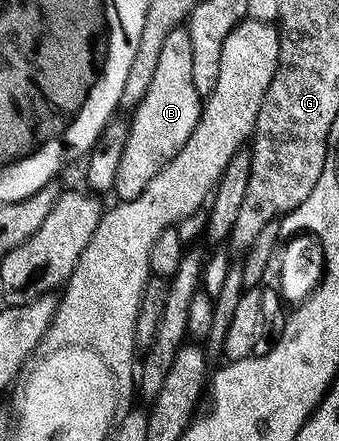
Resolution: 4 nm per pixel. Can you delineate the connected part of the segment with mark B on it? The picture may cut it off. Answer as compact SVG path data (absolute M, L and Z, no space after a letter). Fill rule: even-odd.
M187 26L174 28L166 36L161 51L158 52L158 65L150 80L146 97L131 112L128 136L122 149L122 159L118 161L118 175L114 177L114 195L117 200L133 199L150 185L150 181L163 167L190 141L194 125L198 125L202 96L194 89L190 33Z

